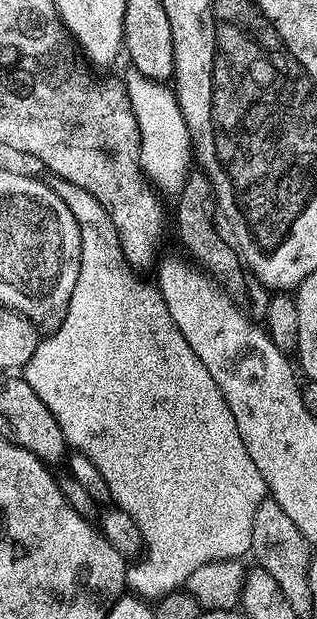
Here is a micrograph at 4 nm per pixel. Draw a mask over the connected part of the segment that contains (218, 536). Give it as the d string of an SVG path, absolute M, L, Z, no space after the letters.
M49 172L44 175L43 181L51 191L56 192L57 196L65 201L65 206L77 220L82 244L81 272L77 272L77 285L73 288L73 296L69 300L65 320L61 320L58 328L50 331L40 341L39 347L35 349L31 357L31 362L23 367L21 377L29 384L29 388L33 388L33 392L37 392L37 396L41 396L41 404L45 404L49 412L53 412L68 447L72 451L83 453L97 466L102 479L108 484L108 490L111 493L110 501L120 506L125 512L129 512L129 516L133 516L135 526L143 538L145 553L138 561L127 567L127 590L144 600L158 600L186 584L189 576L193 576L193 572L197 572L201 564L209 564L226 558L242 559L243 553L246 555L250 551L253 540L253 516L257 512L257 504L261 504L263 499L268 497L267 485L261 472L257 472L257 464L249 460L245 440L241 440L241 432L237 432L237 420L233 420L233 412L229 412L229 404L225 404L225 396L221 388L217 388L217 380L209 376L209 368L205 368L205 364L197 360L193 348L189 348L189 340L181 336L177 324L173 322L173 316L169 314L169 308L165 304L158 285L151 283L150 286L149 283L142 282L139 279L142 277L125 260L124 253L121 251L120 234L109 212L105 210L105 206L95 196L90 195L85 188L70 183L64 177Z

